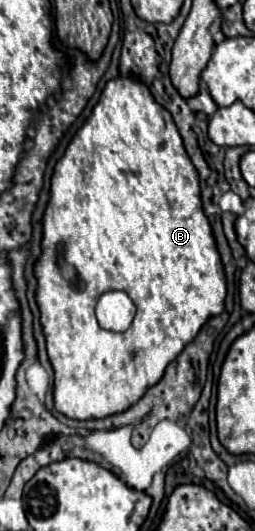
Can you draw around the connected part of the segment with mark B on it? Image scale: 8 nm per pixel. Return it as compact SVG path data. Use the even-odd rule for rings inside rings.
M138 78L110 80L100 96L98 106L94 108L92 116L80 128L80 132L70 142L66 154L56 164L56 170L52 176L52 188L50 188L50 202L48 202L46 212L44 212L42 258L36 264L38 306L40 306L42 326L44 326L44 334L46 334L46 344L48 344L48 358L50 358L52 368L54 368L54 402L56 402L56 410L60 414L74 418L74 420L92 420L92 418L106 418L106 416L128 410L128 406L132 406L132 402L138 402L146 394L148 388L152 388L156 382L160 382L166 366L182 352L182 348L188 342L192 342L196 338L200 328L210 318L222 314L224 298L226 298L226 274L224 274L224 264L220 260L220 254L216 250L216 240L212 236L210 222L202 210L198 182L200 180L198 180L196 168L192 166L192 162L182 146L182 138L174 126L170 112L154 102L152 94ZM110 290L126 292L136 306L134 322L126 332L104 330L104 328L100 328L96 316L94 316L94 308L96 308L98 298Z

